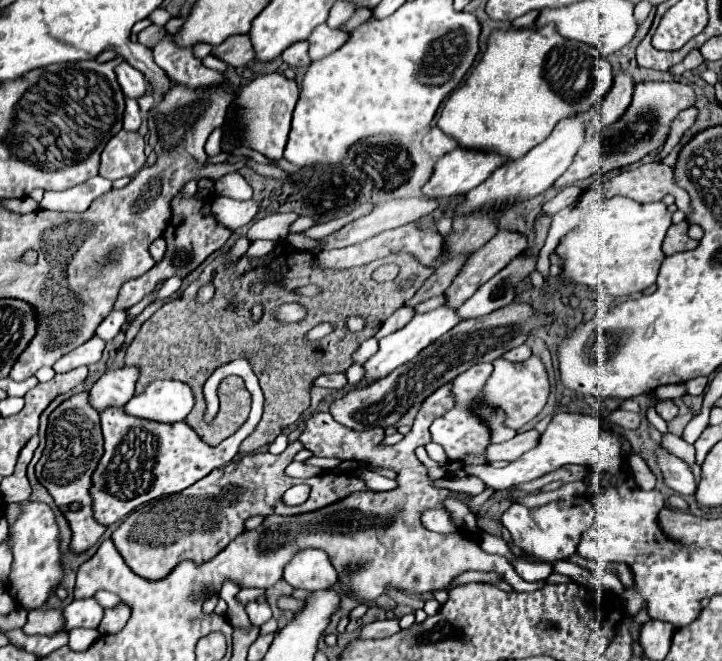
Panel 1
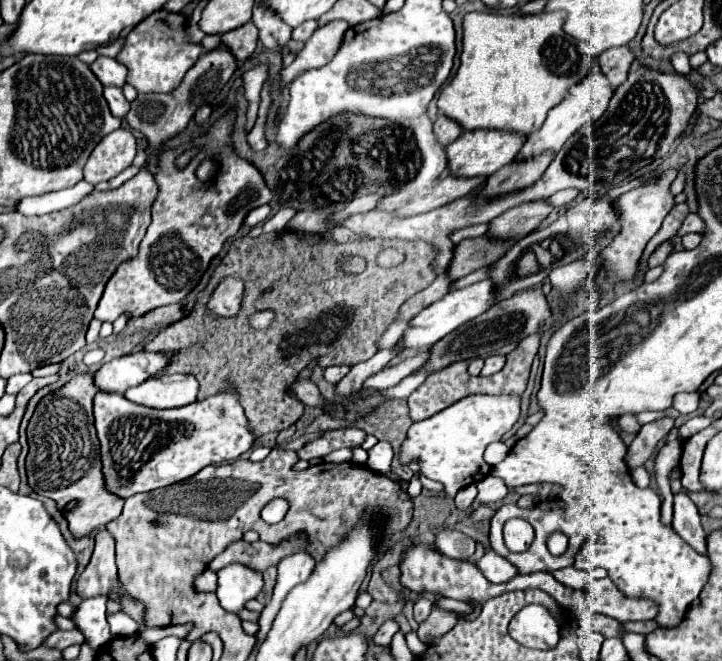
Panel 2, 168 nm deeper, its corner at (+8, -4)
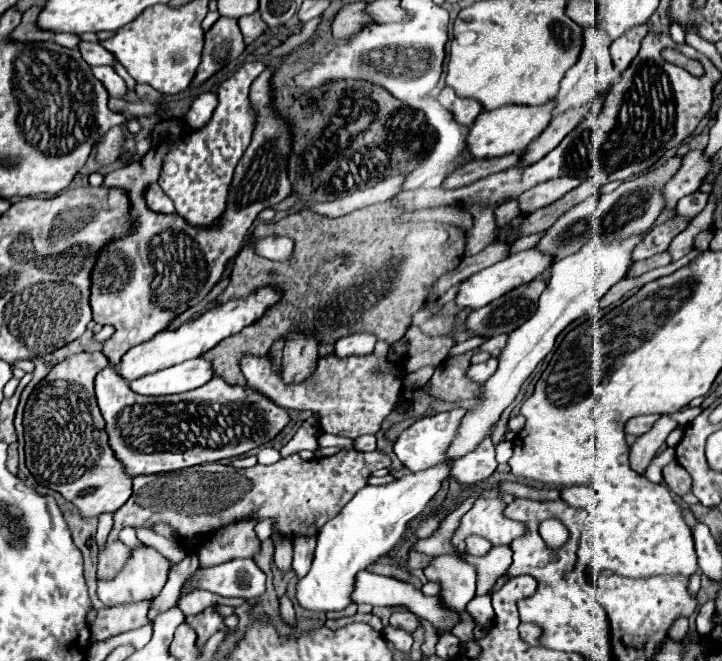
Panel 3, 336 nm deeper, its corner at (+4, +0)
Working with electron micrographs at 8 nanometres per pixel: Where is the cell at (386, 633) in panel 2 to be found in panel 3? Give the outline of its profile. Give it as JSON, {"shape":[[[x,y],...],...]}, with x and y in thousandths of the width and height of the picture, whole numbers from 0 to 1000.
{"shape":[[[546,926],[540,932],[540,944],[548,950],[560,950],[565,956],[573,956],[582,947],[582,938],[571,926]]]}

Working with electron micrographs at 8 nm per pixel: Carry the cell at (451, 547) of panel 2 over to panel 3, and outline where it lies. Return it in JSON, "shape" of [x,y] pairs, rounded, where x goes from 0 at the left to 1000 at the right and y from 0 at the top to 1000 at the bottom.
{"shape":[[[648,811],[645,814],[645,832],[654,841],[673,841],[679,835],[679,829],[681,829],[681,823],[665,811]]]}

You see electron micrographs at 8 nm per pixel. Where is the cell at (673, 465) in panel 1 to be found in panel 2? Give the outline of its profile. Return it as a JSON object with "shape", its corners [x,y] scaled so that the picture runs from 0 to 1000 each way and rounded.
{"shape":[[[934,747],[934,787],[931,799],[945,817],[950,817],[964,835],[978,838],[978,805],[970,793],[970,778],[961,759],[947,747]]]}

